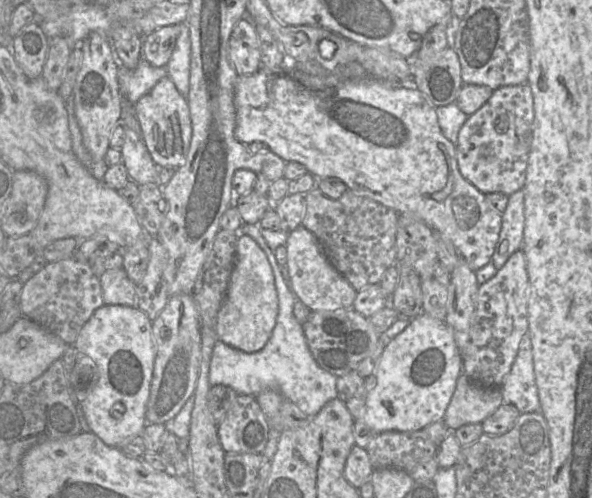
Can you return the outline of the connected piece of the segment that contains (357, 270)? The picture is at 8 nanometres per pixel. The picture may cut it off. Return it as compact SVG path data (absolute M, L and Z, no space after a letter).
M314 187L306 193L305 200L306 213L302 225L318 239L333 267L357 292L379 284L385 271L397 260L399 214L349 190L339 199L332 200Z

